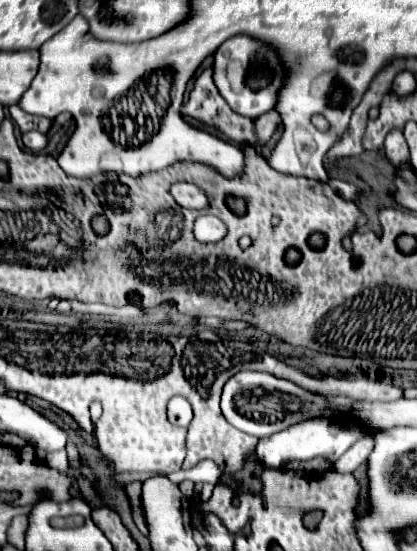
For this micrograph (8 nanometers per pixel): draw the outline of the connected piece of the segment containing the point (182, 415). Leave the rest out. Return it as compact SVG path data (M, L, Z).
M172 396L168 402L168 420L174 426L188 426L192 420L190 402L184 396Z

